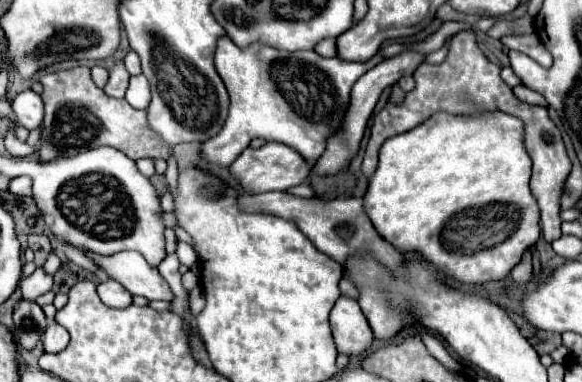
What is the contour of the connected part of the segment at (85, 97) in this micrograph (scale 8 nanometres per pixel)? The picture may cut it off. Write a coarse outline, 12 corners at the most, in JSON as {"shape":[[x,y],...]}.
{"shape":[[89,68],[45,74],[39,160],[113,146],[171,156],[147,112]]}

